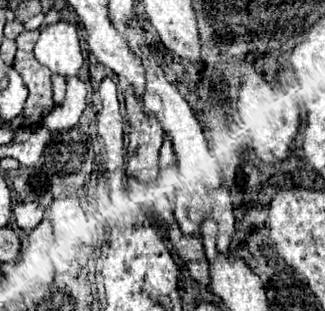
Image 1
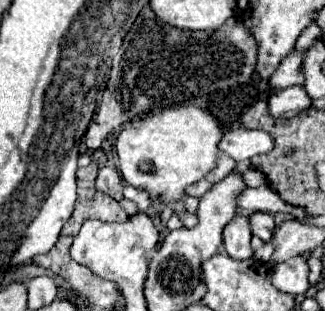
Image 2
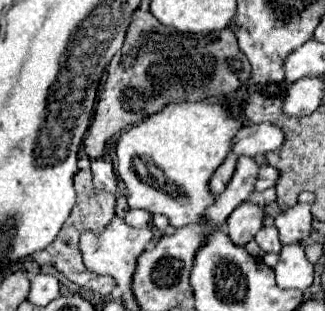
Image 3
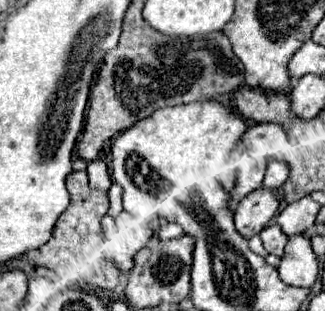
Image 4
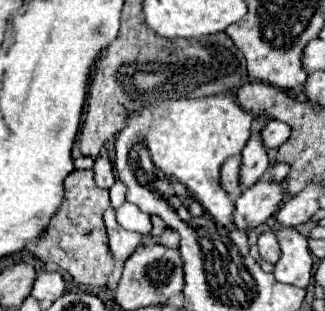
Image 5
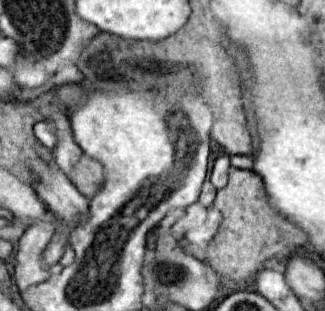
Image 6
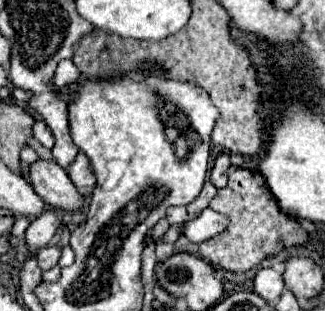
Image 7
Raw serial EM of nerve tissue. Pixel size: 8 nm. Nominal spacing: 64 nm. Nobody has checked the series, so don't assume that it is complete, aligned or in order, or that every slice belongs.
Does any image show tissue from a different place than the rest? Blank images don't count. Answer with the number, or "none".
1

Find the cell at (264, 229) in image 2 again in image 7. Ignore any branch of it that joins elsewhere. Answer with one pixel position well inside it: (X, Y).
(47, 258)

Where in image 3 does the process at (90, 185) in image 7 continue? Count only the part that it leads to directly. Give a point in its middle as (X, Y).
(223, 176)

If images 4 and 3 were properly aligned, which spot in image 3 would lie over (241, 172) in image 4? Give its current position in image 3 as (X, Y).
(238, 177)

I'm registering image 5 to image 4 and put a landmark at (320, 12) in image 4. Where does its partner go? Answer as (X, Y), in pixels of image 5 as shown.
(324, 10)

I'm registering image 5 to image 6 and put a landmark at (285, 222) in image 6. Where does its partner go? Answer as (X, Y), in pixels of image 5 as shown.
(39, 222)

